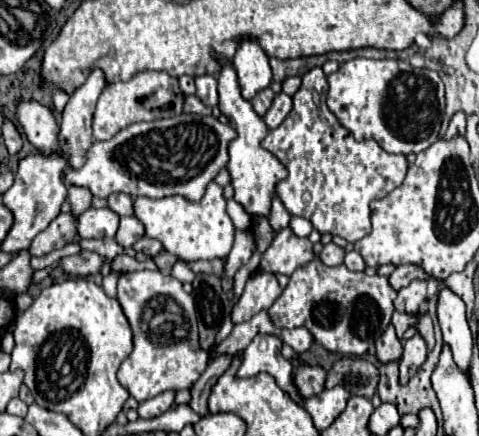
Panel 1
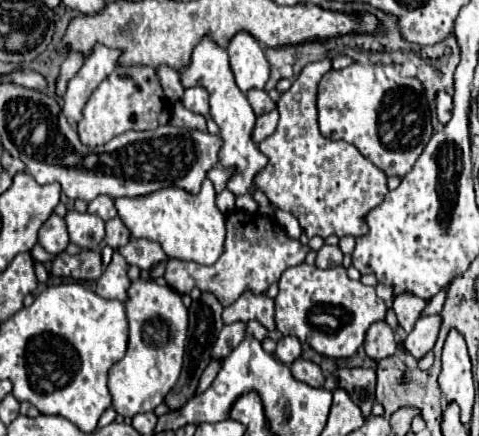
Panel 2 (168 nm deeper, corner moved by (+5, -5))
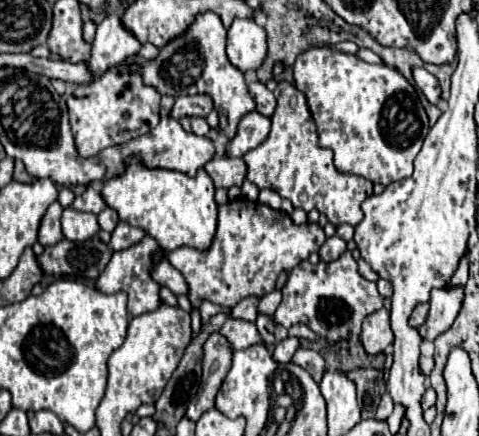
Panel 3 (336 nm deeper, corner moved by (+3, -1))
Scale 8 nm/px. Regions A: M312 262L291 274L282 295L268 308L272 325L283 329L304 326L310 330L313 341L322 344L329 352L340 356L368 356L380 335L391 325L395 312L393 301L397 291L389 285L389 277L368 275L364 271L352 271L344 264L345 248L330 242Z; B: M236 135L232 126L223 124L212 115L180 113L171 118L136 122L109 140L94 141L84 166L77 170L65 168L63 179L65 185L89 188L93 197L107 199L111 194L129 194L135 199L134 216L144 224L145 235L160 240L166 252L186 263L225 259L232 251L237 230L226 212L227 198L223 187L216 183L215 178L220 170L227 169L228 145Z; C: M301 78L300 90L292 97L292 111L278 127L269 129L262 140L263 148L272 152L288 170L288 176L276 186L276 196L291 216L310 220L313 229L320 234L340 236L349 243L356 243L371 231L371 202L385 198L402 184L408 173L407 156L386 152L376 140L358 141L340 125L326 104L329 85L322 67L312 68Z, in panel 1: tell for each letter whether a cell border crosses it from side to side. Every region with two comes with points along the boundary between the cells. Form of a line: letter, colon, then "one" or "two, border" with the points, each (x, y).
A: two, border (318, 257), (326, 265), (333, 266), (343, 263)
B: two, border (214, 181), (205, 188), (198, 201), (189, 201), (181, 195), (139, 196), (135, 199)
C: one

